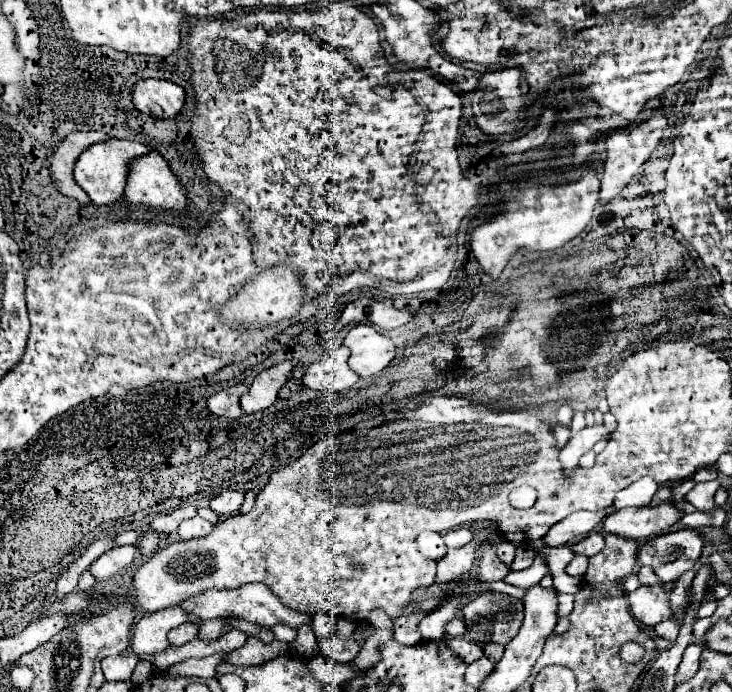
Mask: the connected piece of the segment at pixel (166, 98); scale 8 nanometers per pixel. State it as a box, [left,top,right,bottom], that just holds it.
[132,80,186,118]

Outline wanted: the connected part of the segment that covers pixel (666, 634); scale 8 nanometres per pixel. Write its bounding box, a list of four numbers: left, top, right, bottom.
[654,620,680,642]

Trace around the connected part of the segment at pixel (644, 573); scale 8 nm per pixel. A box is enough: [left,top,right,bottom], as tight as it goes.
[636,566,662,586]

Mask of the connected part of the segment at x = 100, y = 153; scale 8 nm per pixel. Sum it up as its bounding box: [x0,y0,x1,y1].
[74,138,152,206]

